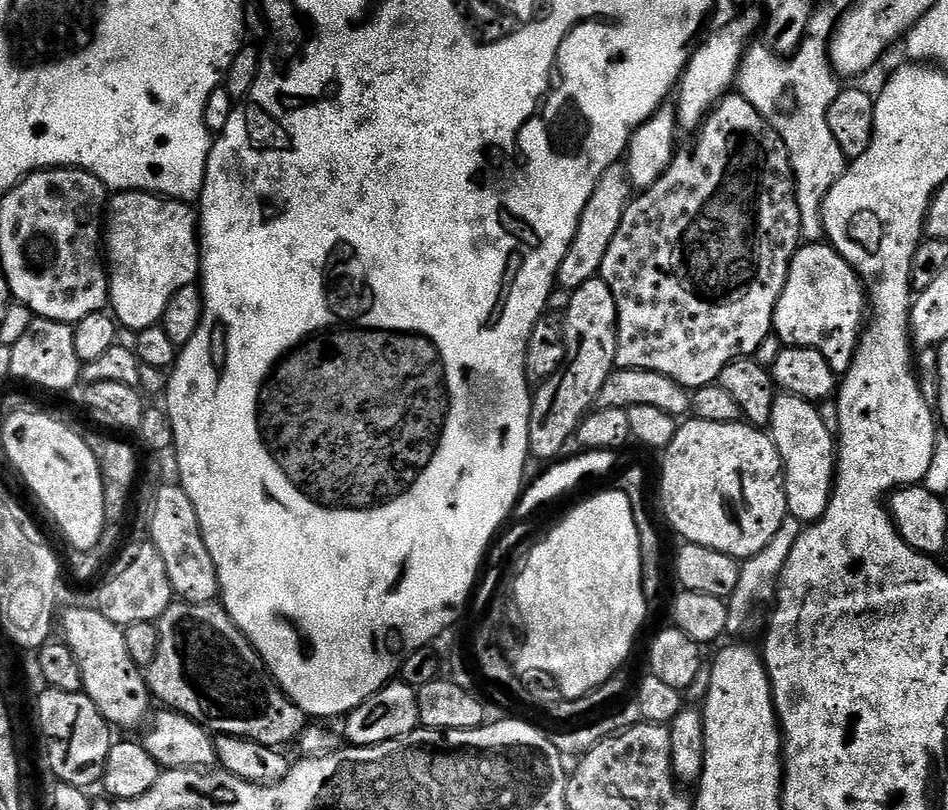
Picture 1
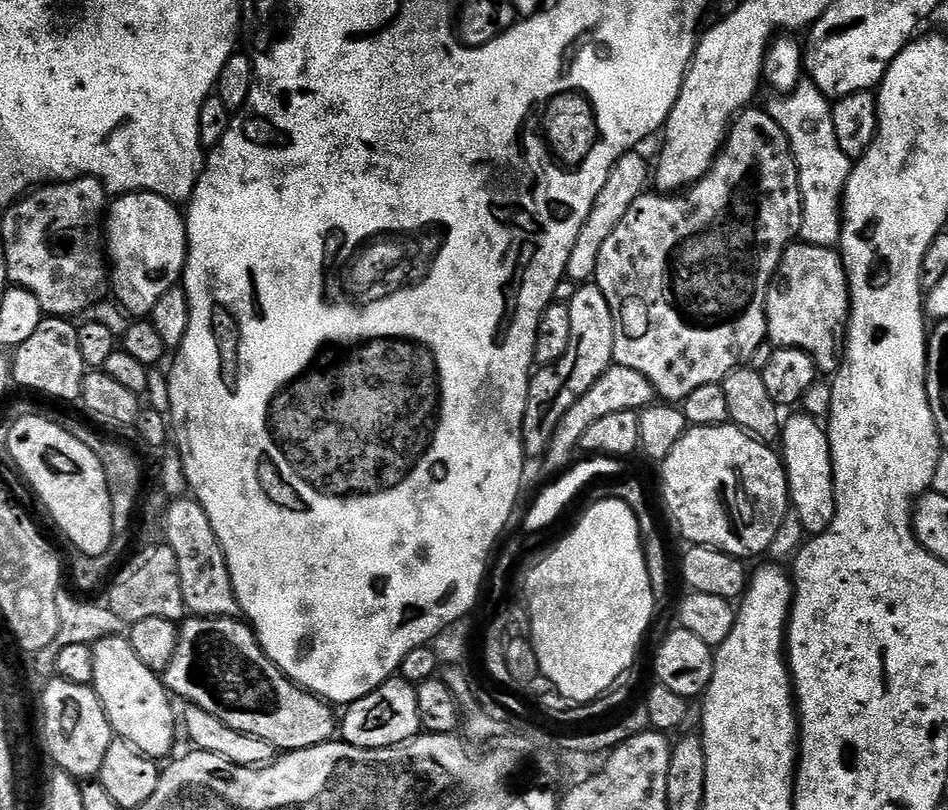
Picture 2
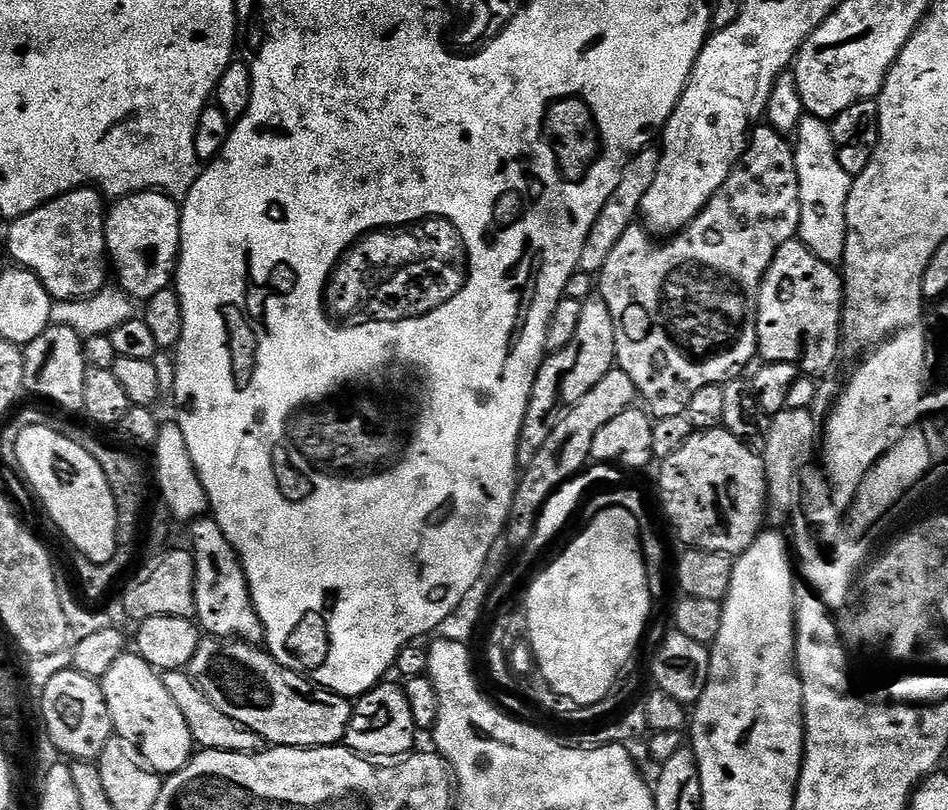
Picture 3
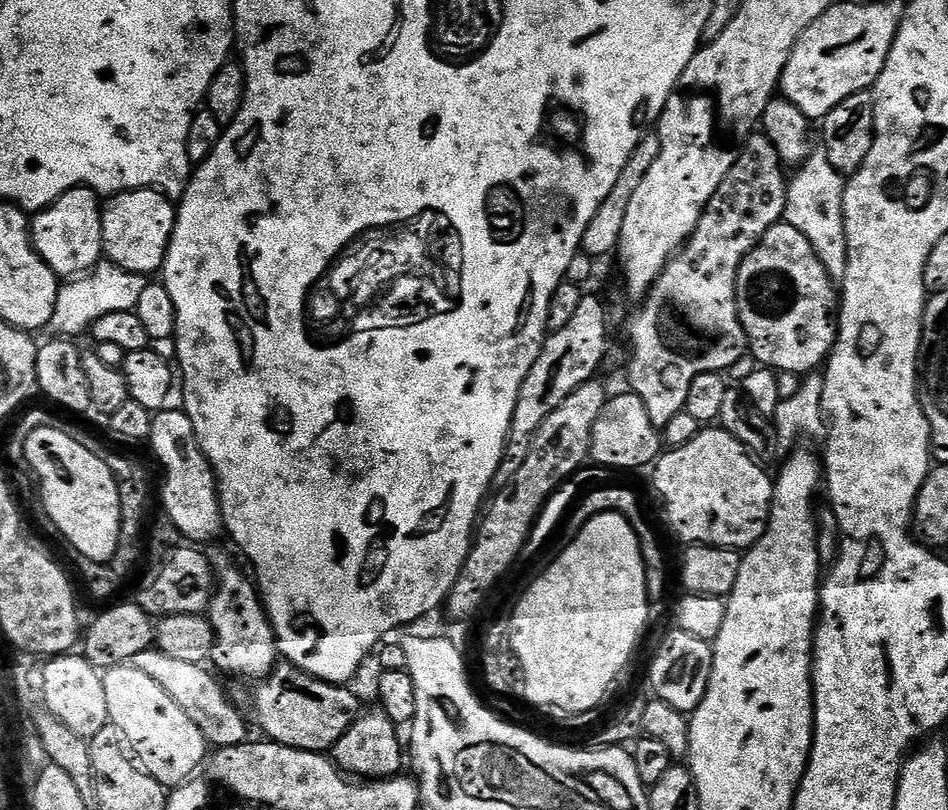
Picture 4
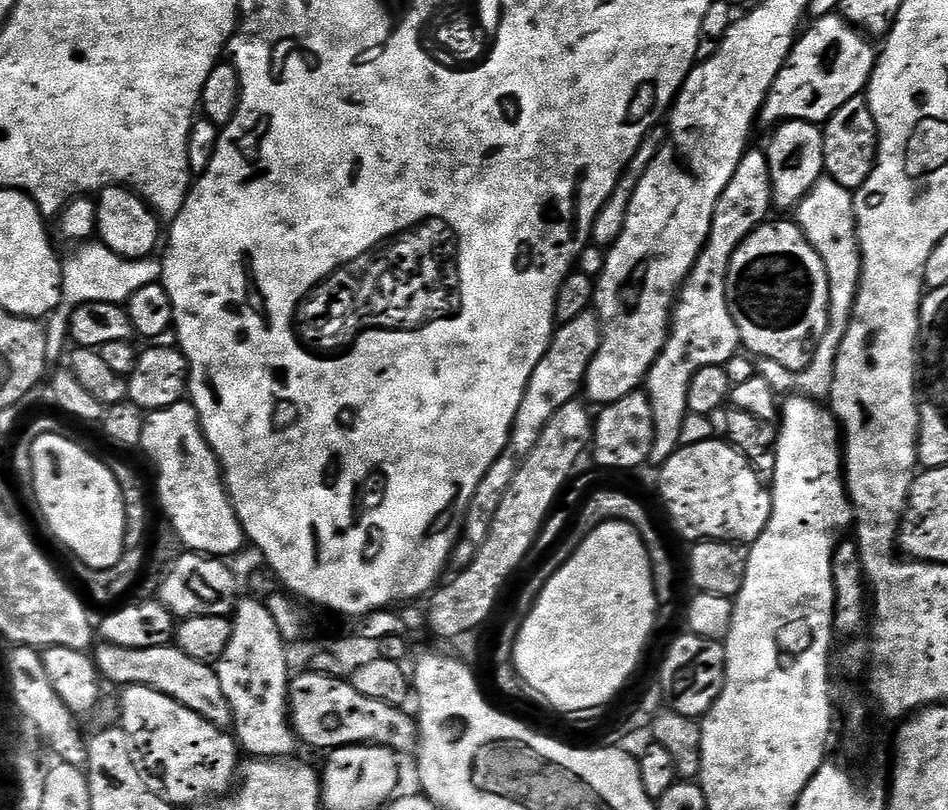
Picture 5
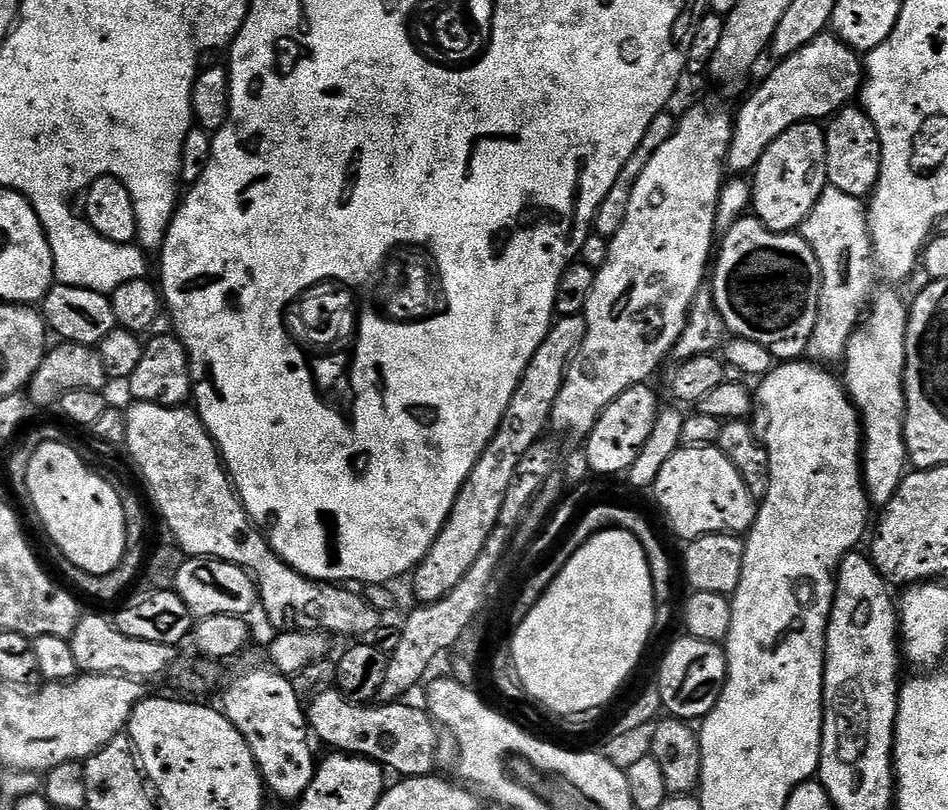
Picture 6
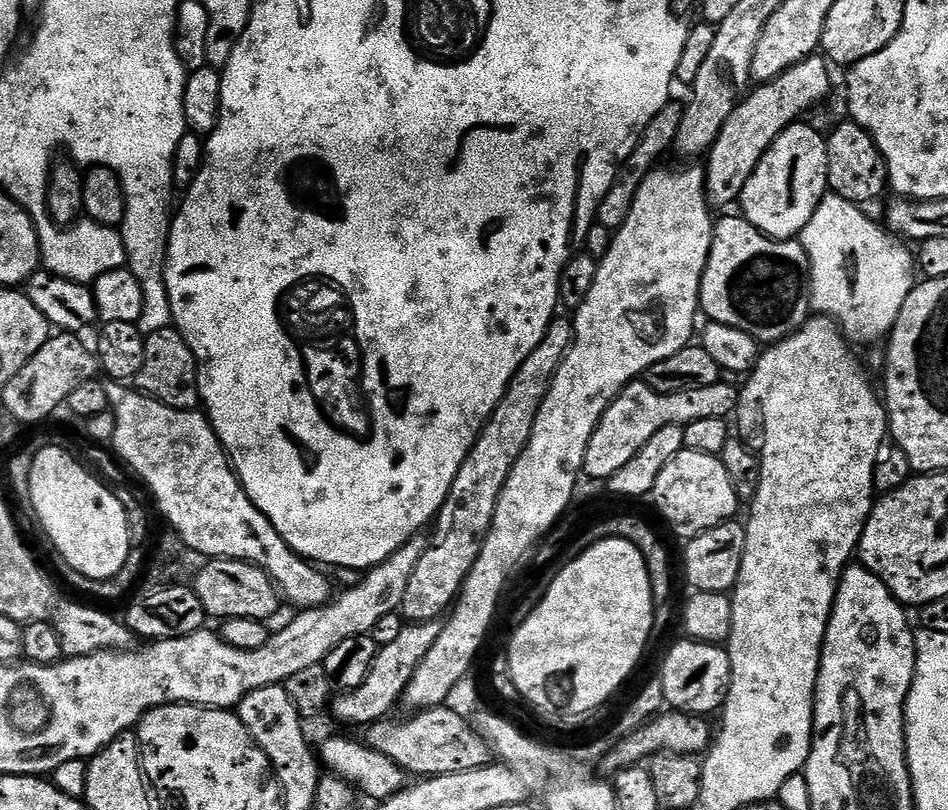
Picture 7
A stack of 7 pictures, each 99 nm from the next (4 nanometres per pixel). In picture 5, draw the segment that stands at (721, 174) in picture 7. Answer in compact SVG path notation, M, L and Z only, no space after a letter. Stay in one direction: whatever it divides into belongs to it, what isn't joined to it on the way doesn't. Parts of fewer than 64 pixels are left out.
M839 14L821 16L813 19L811 23L812 28L803 29L802 35L792 46L792 53L788 55L787 62L774 78L768 96L760 107L758 115L760 124L779 126L786 120L805 120L811 124L823 125L824 121L829 120L834 114L834 110L842 106L842 102L850 102L850 98L861 95L867 89L878 55L877 49L875 47L872 49L873 41L861 35Z

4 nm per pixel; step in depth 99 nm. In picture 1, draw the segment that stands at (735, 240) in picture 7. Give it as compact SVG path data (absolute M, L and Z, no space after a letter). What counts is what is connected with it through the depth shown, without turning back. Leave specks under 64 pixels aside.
M808 242L797 248L790 262L786 286L778 298L772 327L784 346L806 346L826 354L838 374L847 372L865 331L864 307L870 301L852 267L827 242Z

